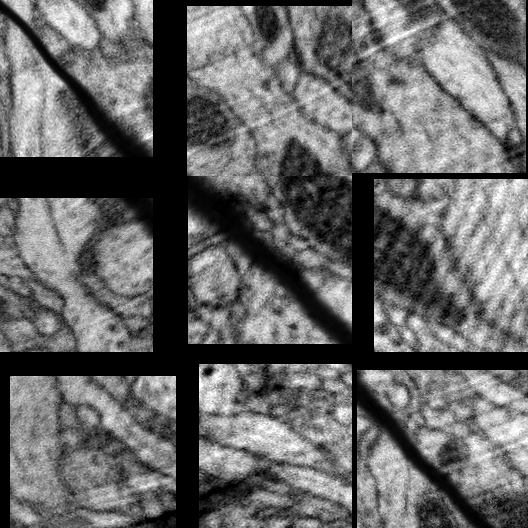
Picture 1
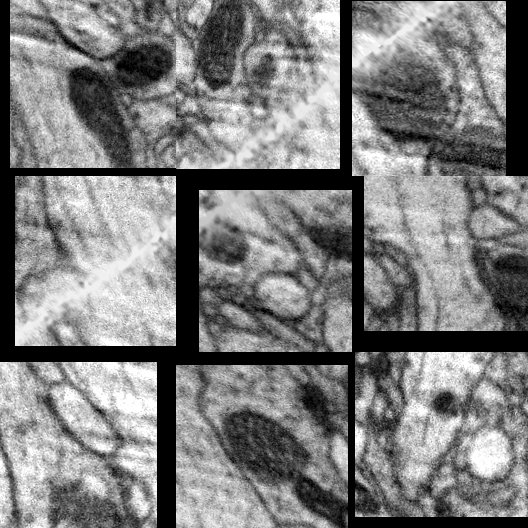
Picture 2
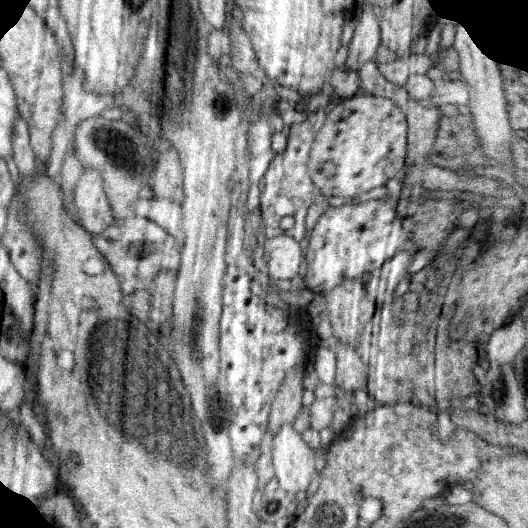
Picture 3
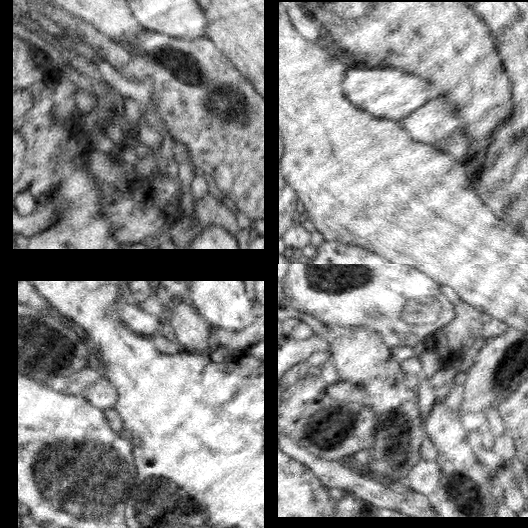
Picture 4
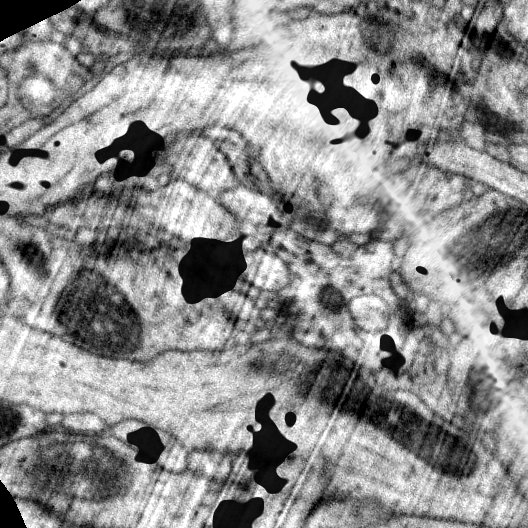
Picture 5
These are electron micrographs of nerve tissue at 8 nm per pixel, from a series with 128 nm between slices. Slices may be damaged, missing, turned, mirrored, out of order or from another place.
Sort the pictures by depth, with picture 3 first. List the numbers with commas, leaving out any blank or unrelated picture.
3, 1, 5, 2, 4

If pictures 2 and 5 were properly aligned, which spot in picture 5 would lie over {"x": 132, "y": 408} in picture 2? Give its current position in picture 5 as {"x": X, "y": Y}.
{"x": 153, "y": 408}

